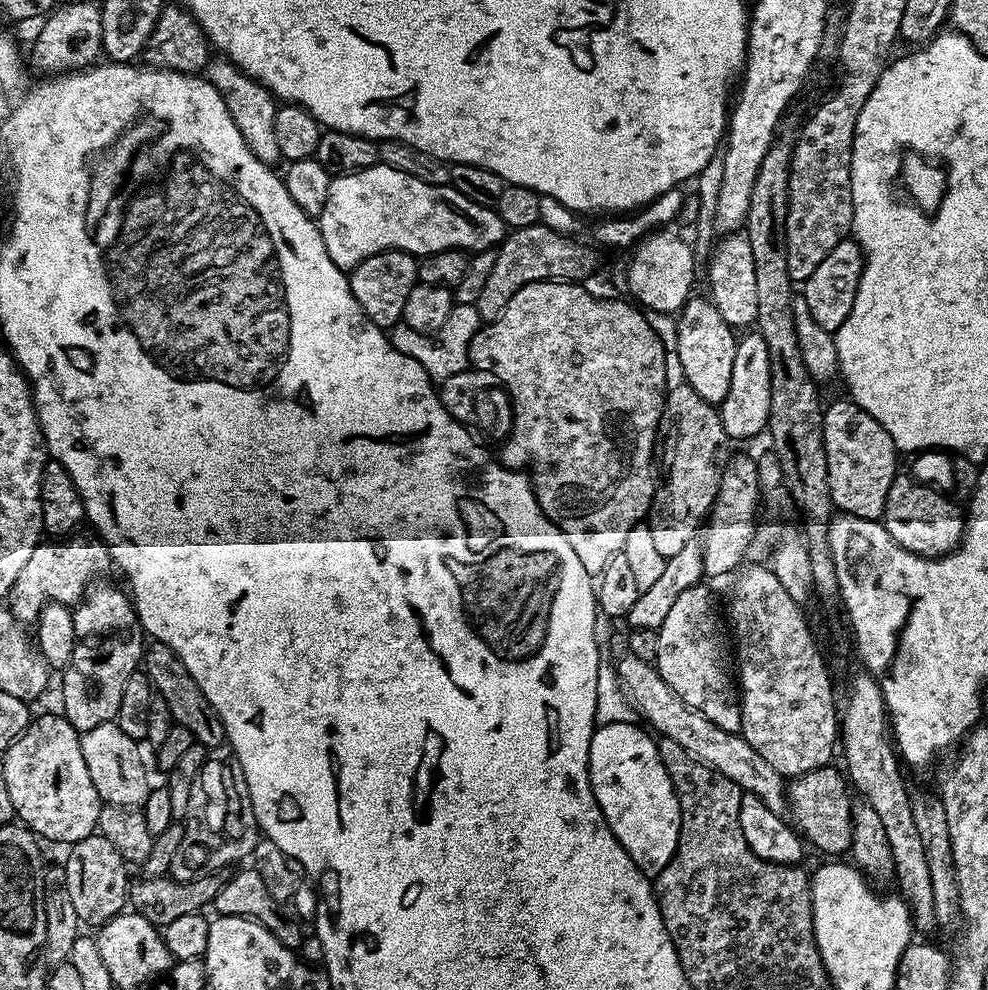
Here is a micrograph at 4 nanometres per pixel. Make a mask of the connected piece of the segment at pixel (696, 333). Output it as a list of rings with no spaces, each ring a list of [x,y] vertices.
[[[689,298],[678,313],[676,333],[678,334],[678,350],[674,357],[684,371],[683,383],[689,384],[706,402],[719,406],[726,398],[726,390],[730,390],[730,374],[734,370],[734,354],[738,343],[737,333],[718,314],[711,299],[696,300]]]

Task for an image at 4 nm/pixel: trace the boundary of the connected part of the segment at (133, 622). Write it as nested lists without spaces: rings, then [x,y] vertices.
[[[101,578],[89,584],[88,589],[84,591],[83,600],[75,605],[72,614],[76,641],[72,647],[68,667],[62,672],[64,681],[60,684],[60,700],[64,703],[62,714],[81,734],[94,730],[94,726],[111,724],[115,721],[126,681],[130,678],[130,674],[134,674],[141,667],[144,658],[146,633],[140,627],[140,619],[136,617],[136,605],[132,603],[129,593],[121,588],[115,588],[108,578]]]

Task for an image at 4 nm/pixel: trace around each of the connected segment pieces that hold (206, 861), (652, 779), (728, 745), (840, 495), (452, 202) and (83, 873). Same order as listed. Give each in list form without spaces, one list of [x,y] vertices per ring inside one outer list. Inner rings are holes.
[[[221,746],[209,751],[204,765],[192,781],[188,815],[182,825],[184,837],[174,855],[171,879],[202,878],[227,869],[227,864],[236,864],[244,859],[247,861],[251,857],[262,833],[256,825],[244,771],[231,747]]]
[[[636,722],[601,724],[592,733],[590,754],[588,755],[588,777],[594,798],[602,810],[610,830],[618,838],[618,842],[630,854],[632,861],[639,865],[645,863],[644,852],[666,851],[665,853],[667,853],[670,848],[670,837],[680,831],[680,803],[676,797],[674,786],[670,782],[670,774],[666,774],[666,766],[662,766],[662,758],[658,754],[658,743],[651,738],[653,739]]]
[[[625,651],[623,655],[614,660],[620,688],[628,697],[629,704],[636,709],[639,719],[653,733],[661,732],[659,735],[663,739],[678,742],[686,754],[718,770],[718,774],[726,774],[730,782],[740,787],[741,793],[760,796],[762,802],[766,802],[766,806],[770,806],[770,810],[777,814],[785,811],[785,777],[774,770],[774,766],[770,766],[770,762],[766,762],[766,758],[762,758],[762,754],[758,754],[758,750],[754,750],[754,746],[750,746],[743,735],[722,730],[722,726],[714,726],[714,722],[706,719],[701,712],[686,706],[686,702],[682,702],[682,698],[678,698],[678,694],[674,694],[674,690],[670,690],[670,686],[660,677],[655,663],[638,658],[633,652]]]
[[[843,399],[824,408],[824,445],[832,503],[849,516],[880,520],[890,486],[898,475],[898,449],[880,423],[853,404],[851,399]]]
[[[382,163],[345,176],[333,176],[330,182],[330,198],[326,198],[326,206],[318,218],[318,223],[326,254],[330,254],[332,261],[345,270],[358,267],[363,260],[374,254],[393,250],[408,252],[417,258],[455,248],[469,254],[487,252],[503,244],[506,235],[502,218],[495,208],[470,202],[470,198],[458,194],[458,190],[448,184],[422,182],[422,178],[414,178],[414,174],[394,170]]]
[[[99,834],[87,836],[86,839],[71,845],[67,852],[68,861],[63,861],[62,864],[66,878],[66,890],[71,900],[74,901],[74,911],[78,914],[81,925],[99,926],[125,911],[129,903],[128,871],[130,868],[122,858],[122,854],[118,854],[118,850],[110,846],[107,838]]]

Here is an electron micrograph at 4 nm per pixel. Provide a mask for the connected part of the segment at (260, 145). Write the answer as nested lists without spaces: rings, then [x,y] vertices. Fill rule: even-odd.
[[[227,58],[209,59],[203,75],[212,83],[214,90],[218,90],[218,94],[222,94],[222,98],[226,102],[226,110],[230,110],[230,118],[234,118],[234,126],[238,126],[238,134],[242,134],[248,149],[263,164],[275,165],[281,159],[281,154],[277,135],[274,132],[278,101],[271,90],[262,86],[254,78],[250,78],[237,64]]]

